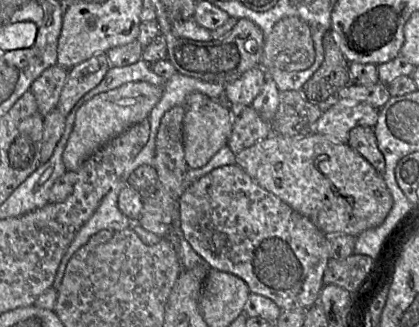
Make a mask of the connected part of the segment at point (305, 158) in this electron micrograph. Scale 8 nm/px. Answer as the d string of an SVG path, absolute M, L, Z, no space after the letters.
M273 133L269 137L260 140L254 145L240 151L235 155L235 157L235 165L241 167L255 182L257 182L265 190L276 195L283 202L288 204L293 210L307 217L325 235L347 234L353 237L357 237L363 231L382 224L393 205L392 196L387 189L382 175L379 174L368 161L366 161L359 153L348 146L348 144L336 143L317 133L310 133L303 137L288 137Z

